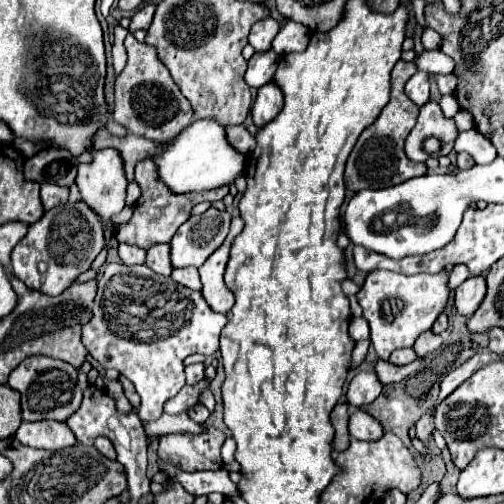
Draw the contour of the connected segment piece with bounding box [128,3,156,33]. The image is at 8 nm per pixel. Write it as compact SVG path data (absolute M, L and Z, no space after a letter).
M148 3L146 7L142 7L140 11L136 11L136 15L132 17L132 23L130 23L130 31L134 33L136 29L148 29L150 23L152 23L152 15L154 15L154 9L156 5L154 3Z

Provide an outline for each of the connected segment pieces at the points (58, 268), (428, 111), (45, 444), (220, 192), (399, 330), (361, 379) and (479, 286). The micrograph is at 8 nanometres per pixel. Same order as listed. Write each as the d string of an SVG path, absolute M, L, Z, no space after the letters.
M78 201L74 205L58 205L28 227L26 237L12 251L10 273L30 289L44 291L46 295L60 295L76 281L78 275L90 269L104 245L104 227L86 203Z
M428 101L426 105L420 107L418 123L406 139L408 159L426 161L430 157L422 147L422 143L428 137L438 137L442 141L442 149L438 151L438 155L448 155L454 149L454 141L458 137L458 129L454 125L454 119L446 119L436 101Z
M22 421L20 429L16 431L16 437L22 445L50 451L58 451L76 443L70 427L60 421L38 421L38 423Z
M142 159L136 165L136 179L134 181L140 185L142 195L134 203L132 219L128 223L124 223L124 225L114 227L114 237L120 243L138 245L142 249L150 249L152 245L158 245L158 243L170 243L170 239L174 237L178 227L190 217L190 211L192 211L192 207L196 203L200 203L200 201L220 201L220 199L224 199L224 195L228 195L228 187L220 187L220 189L204 191L204 193L174 195L174 193L168 191L168 187L164 183L160 183L152 159Z
M372 271L358 293L358 303L370 323L370 339L380 359L388 359L394 349L412 347L420 333L428 331L448 301L446 273L402 275L394 271Z
M360 371L350 379L346 397L352 407L364 407L372 403L380 393L382 393L382 383L378 381L376 373Z
M468 277L458 289L456 289L456 309L460 315L472 315L482 299L486 297L486 279L480 277Z

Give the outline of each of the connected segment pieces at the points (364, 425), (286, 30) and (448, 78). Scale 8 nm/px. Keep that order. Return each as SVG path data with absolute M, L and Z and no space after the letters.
M356 409L350 417L350 435L360 441L378 441L384 435L384 429L370 413Z
M286 21L286 25L280 29L280 33L272 41L272 49L278 55L286 55L292 51L304 51L308 45L308 29L300 23Z
M436 75L436 81L438 81L438 89L440 89L440 93L442 95L446 95L446 93L454 93L454 89L456 89L456 83L458 83L458 79L456 79L456 75Z

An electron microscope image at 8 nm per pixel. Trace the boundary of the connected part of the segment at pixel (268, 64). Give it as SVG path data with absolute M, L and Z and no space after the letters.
M270 49L264 53L254 53L252 59L248 61L248 71L246 71L246 83L254 89L260 89L262 85L270 83L276 71L278 55Z

